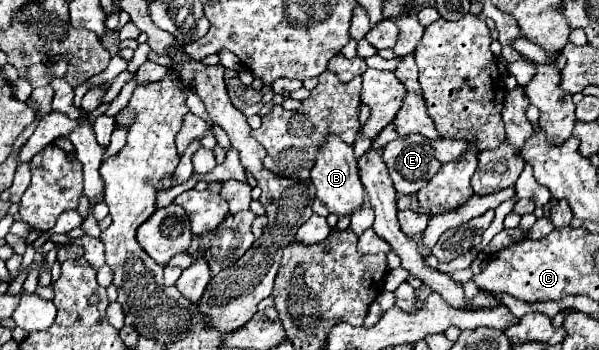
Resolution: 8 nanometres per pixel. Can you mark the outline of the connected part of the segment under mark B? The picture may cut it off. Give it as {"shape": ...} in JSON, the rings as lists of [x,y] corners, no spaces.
{"shape":[[[328,136],[328,140],[322,144],[320,156],[312,168],[312,184],[316,186],[316,198],[330,210],[330,214],[346,216],[364,204],[364,188],[358,176],[354,150],[338,136]]]}

